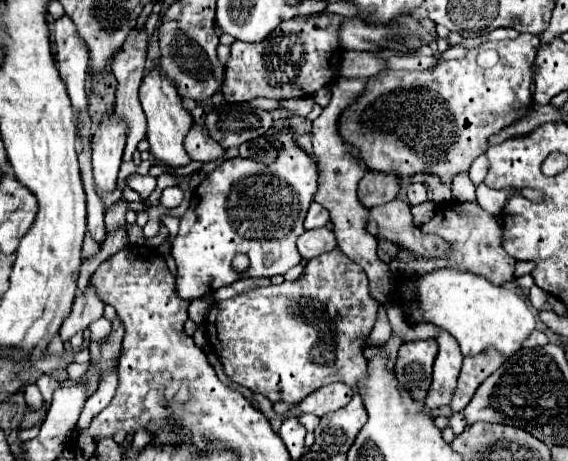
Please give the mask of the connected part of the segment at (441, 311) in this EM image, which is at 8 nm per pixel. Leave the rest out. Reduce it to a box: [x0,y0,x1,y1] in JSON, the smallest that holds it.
[403,270,535,358]

